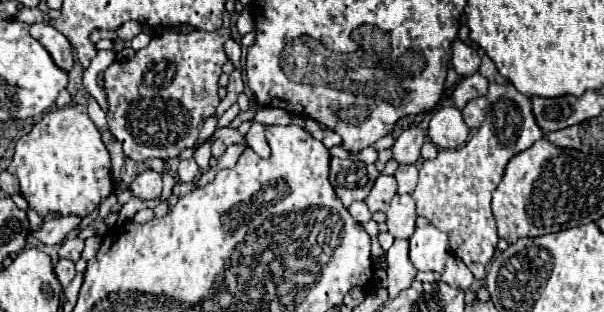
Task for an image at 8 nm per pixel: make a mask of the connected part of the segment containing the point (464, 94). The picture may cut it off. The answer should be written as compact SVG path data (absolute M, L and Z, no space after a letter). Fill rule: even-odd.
M475 73L471 77L465 77L453 91L455 107L463 109L467 101L471 101L475 97L481 97L481 95L487 95L487 87L489 87L489 81L483 79L483 75L479 75L479 73Z

